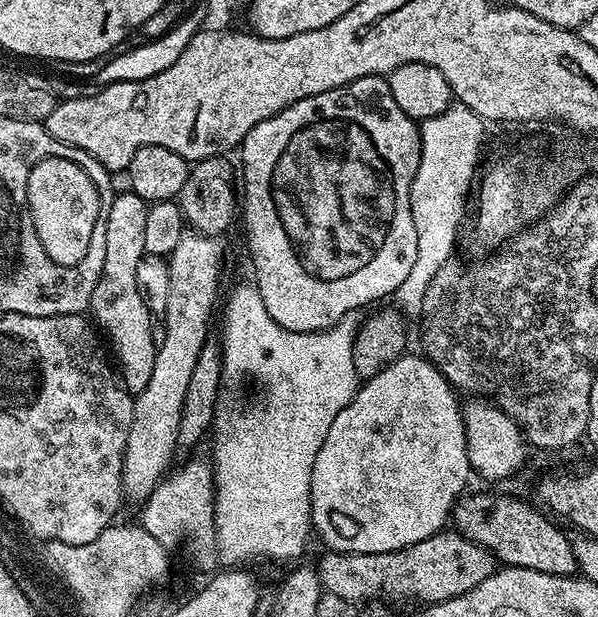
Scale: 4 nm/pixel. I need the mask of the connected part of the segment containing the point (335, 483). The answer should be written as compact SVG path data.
M406 353L400 359L396 359L391 365L387 365L375 377L364 380L358 386L353 399L331 421L331 429L327 429L327 437L315 453L315 465L311 469L311 505L313 506L312 530L326 544L330 551L346 551L347 553L387 553L398 551L404 547L415 545L419 541L427 541L435 533L439 533L450 522L453 507L458 499L466 494L471 476L469 466L469 454L467 453L467 437L465 436L465 416L462 404L457 404L458 392L445 380L445 375L434 363L422 357L420 354Z

